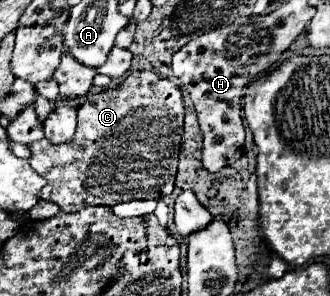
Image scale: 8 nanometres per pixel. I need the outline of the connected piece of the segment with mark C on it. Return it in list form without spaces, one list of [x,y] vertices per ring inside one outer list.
[[[134,72],[126,76],[122,86],[114,90],[90,96],[78,108],[76,134],[66,144],[52,144],[50,140],[32,142],[30,166],[46,178],[46,186],[40,192],[40,200],[54,202],[64,212],[78,212],[86,206],[114,206],[126,200],[148,200],[164,198],[174,190],[174,180],[178,172],[180,140],[184,130],[184,100],[182,92],[170,80],[160,78],[154,72]]]

